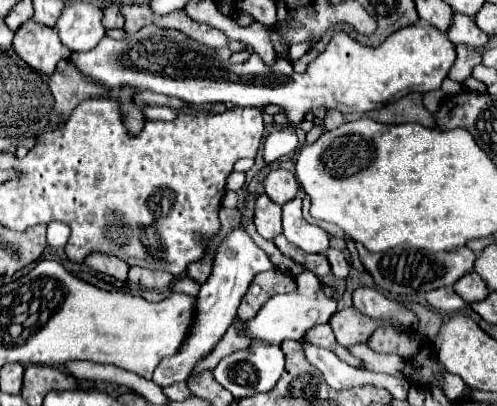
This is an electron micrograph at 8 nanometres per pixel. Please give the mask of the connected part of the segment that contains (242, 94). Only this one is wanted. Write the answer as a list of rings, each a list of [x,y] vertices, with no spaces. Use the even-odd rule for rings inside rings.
[[[415,23],[409,27],[403,27],[401,31],[395,31],[381,43],[379,47],[367,47],[363,43],[357,43],[351,39],[345,31],[337,29],[327,43],[325,51],[321,51],[307,67],[305,73],[293,73],[293,67],[287,59],[277,59],[273,65],[267,65],[261,61],[257,53],[251,53],[249,61],[231,65],[229,61],[223,61],[211,47],[201,45],[199,41],[187,37],[181,31],[175,29],[159,29],[155,25],[147,25],[139,29],[137,33],[125,37],[125,39],[111,39],[103,37],[101,43],[87,53],[71,53],[71,59],[75,67],[85,75],[87,79],[93,79],[95,83],[101,83],[103,87],[137,87],[137,91],[153,91],[163,93],[169,97],[177,97],[185,103],[201,105],[201,103],[227,103],[231,101],[235,107],[261,107],[267,103],[279,105],[287,115],[287,125],[281,129],[275,129],[267,139],[263,147],[263,161],[265,165],[271,165],[279,157],[291,153],[297,149],[297,133],[295,129],[305,119],[305,115],[317,107],[323,109],[337,109],[341,113],[365,113],[371,109],[377,109],[379,105],[393,103],[409,93],[427,93],[433,89],[439,89],[443,79],[447,77],[449,69],[455,63],[455,45],[447,39],[445,33],[437,31],[435,27],[427,23]]]

